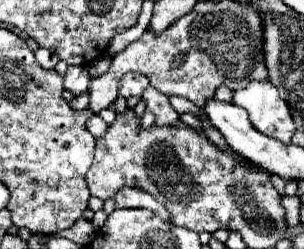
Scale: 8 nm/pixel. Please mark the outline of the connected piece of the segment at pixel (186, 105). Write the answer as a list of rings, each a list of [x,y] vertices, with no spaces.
[[[172,96],[170,98],[170,104],[178,110],[178,112],[192,112],[192,114],[204,114],[204,110],[202,108],[196,108],[190,100],[184,100],[184,98],[178,98],[178,96]]]

